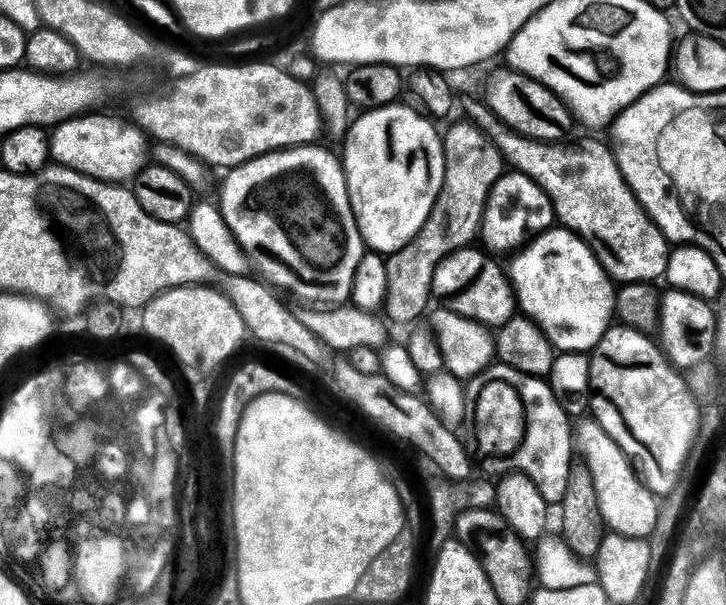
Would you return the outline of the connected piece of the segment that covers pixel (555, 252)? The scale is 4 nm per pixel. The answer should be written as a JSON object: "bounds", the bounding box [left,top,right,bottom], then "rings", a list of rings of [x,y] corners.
{"bounds":[510,226,618,353],"rings":[[[556,226],[539,233],[511,260],[510,281],[519,311],[544,332],[557,353],[591,353],[613,327],[618,288],[588,245],[576,233]]]}

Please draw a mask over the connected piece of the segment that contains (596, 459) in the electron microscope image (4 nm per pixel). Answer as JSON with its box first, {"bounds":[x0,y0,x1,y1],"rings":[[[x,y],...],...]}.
{"bounds":[574,418,661,540],"rings":[[[580,418],[574,424],[574,448],[593,478],[603,523],[617,536],[648,540],[658,523],[661,501],[644,485],[618,442],[602,430],[595,418]]]}

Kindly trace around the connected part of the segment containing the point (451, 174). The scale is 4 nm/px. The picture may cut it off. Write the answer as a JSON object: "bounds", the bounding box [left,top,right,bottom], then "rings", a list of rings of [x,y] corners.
{"bounds":[386,122,506,324],"rings":[[[463,122],[456,124],[449,132],[443,133],[444,157],[446,158],[446,174],[444,185],[438,194],[438,202],[434,202],[434,210],[430,210],[430,218],[426,218],[426,226],[410,241],[402,250],[398,250],[393,256],[387,257],[388,268],[388,298],[386,311],[388,316],[396,324],[412,324],[424,311],[429,311],[428,303],[433,303],[432,287],[434,286],[434,274],[439,264],[452,252],[475,245],[484,227],[484,211],[494,190],[496,183],[504,177],[506,161],[503,153],[492,141],[483,128],[476,123]]]}

